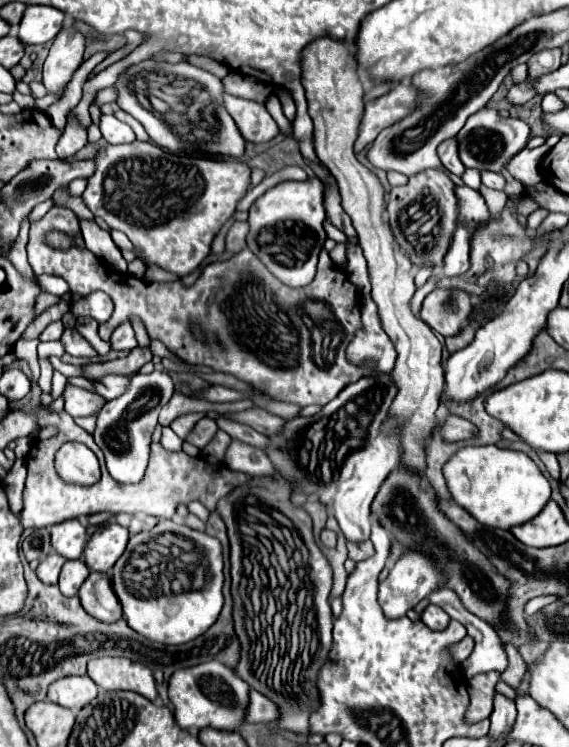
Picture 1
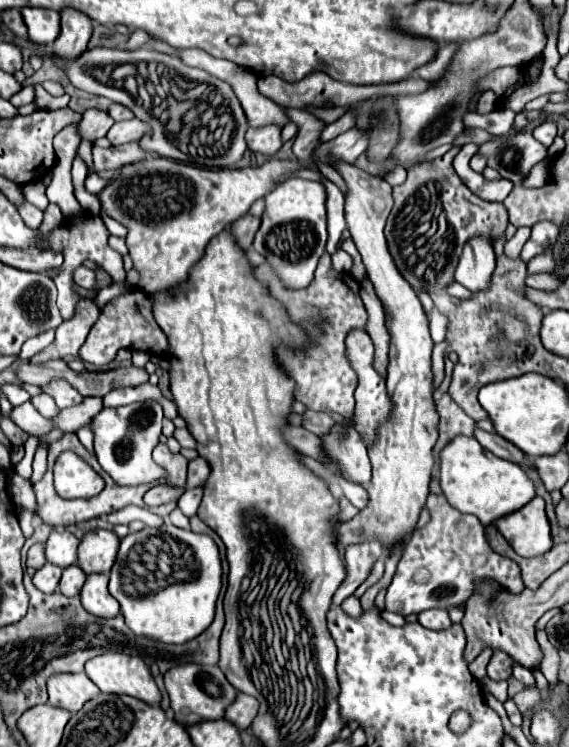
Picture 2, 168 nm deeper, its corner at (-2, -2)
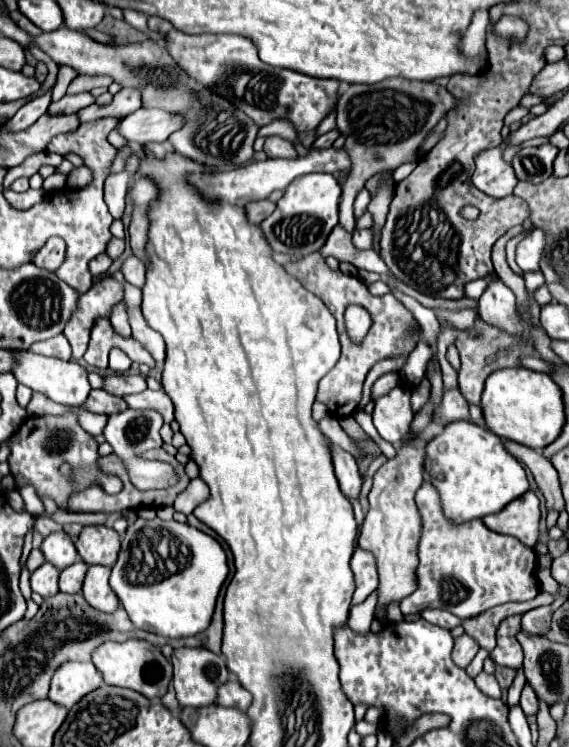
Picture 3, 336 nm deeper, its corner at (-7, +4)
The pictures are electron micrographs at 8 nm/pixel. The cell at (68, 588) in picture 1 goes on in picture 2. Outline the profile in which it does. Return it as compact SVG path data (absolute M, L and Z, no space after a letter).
M71 565L71 567L67 567L67 569L63 571L59 589L61 589L61 593L67 595L67 597L79 595L85 579L87 579L87 575L83 573L83 569L79 569L79 565Z

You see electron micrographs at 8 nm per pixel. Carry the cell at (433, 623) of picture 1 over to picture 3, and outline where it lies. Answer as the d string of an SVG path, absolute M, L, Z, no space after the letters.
M426 609L420 615L428 623L438 625L438 627L444 627L444 629L454 629L454 627L458 627L462 623L456 615L452 615L450 611L444 611L444 609Z

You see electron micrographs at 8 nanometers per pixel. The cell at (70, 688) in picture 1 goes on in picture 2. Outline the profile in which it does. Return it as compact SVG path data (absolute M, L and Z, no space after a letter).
M85 673L55 675L47 681L47 691L51 705L67 709L71 713L83 709L87 701L91 701L101 693L97 685L91 685L91 679Z

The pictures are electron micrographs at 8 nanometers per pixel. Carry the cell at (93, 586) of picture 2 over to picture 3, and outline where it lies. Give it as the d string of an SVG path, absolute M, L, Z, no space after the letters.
M92 565L86 573L86 579L84 579L84 599L96 607L98 611L104 611L104 613L110 613L110 611L116 611L120 601L116 599L116 593L110 589L108 585L108 577L110 577L110 569L108 567L102 567L102 565Z

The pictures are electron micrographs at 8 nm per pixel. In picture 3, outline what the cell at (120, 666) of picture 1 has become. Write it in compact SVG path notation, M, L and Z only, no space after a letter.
M130 639L124 643L116 643L116 641L102 643L92 653L92 663L102 673L106 685L128 687L142 693L148 699L162 697L168 689L168 683L172 681L172 663L160 653L158 647L140 639Z

